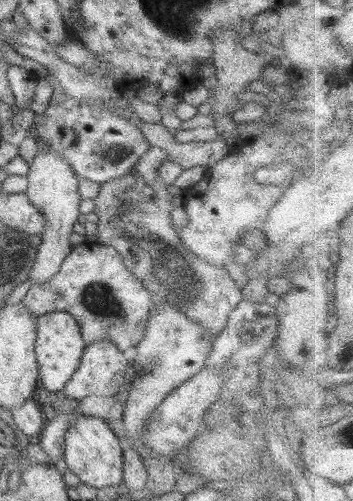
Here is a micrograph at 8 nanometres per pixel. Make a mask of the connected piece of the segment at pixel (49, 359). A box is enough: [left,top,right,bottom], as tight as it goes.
[34,311,88,392]

